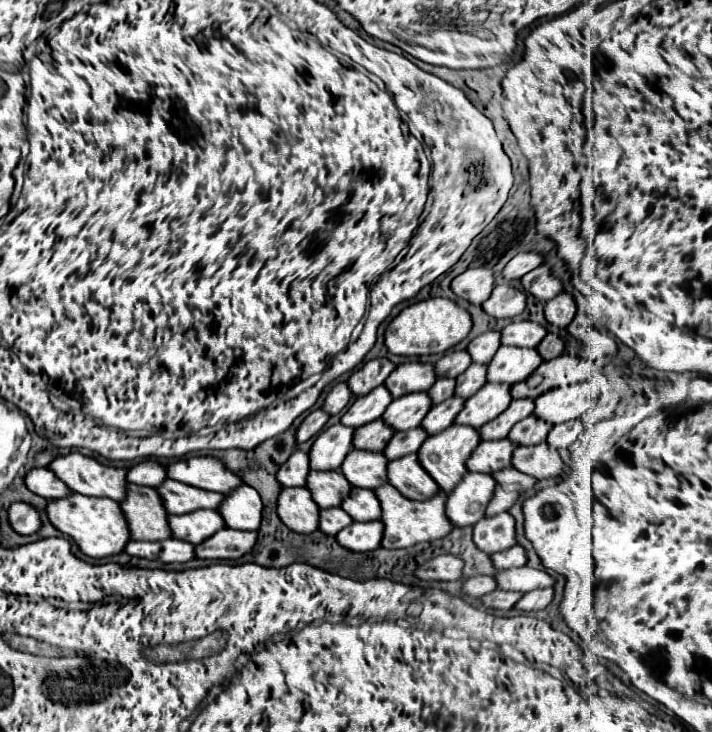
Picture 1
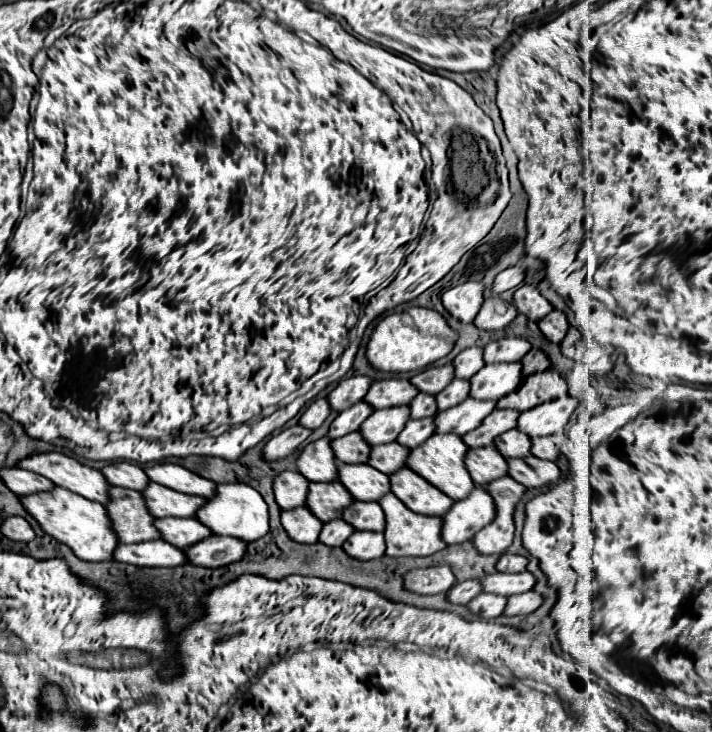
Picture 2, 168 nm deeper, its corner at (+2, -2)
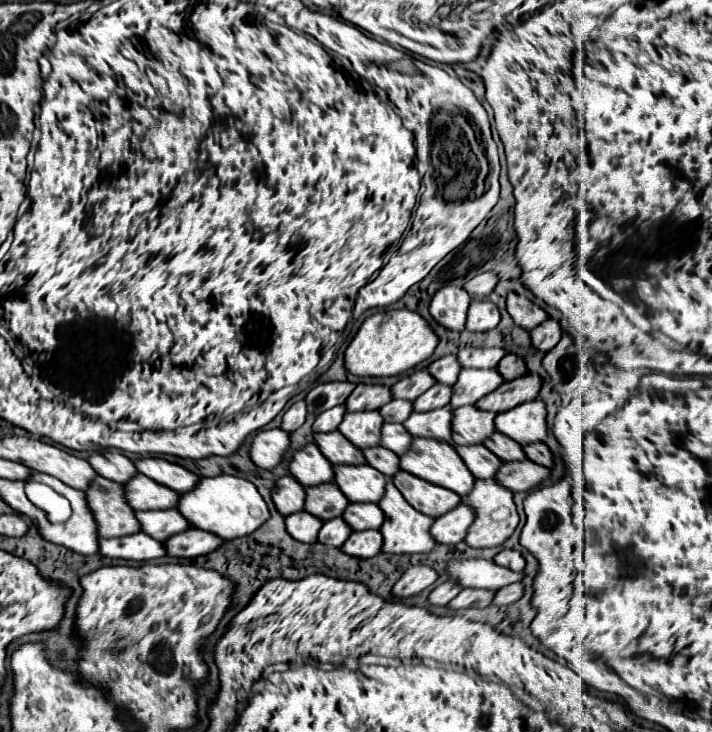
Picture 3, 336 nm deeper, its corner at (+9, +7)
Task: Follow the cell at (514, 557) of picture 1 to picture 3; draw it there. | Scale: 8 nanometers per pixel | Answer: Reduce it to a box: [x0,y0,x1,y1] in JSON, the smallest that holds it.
[494,549,524,573]

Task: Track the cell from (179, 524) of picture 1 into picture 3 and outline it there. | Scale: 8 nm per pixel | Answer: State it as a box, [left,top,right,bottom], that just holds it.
[134,509,188,543]

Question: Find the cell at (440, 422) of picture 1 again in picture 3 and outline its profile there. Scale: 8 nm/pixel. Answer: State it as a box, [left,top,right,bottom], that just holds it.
[378,423,412,455]

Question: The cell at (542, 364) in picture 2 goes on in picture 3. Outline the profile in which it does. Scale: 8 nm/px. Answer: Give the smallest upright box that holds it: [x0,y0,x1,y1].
[496,353,528,381]

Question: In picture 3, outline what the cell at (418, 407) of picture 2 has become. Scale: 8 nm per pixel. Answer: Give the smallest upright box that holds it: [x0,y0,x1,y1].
[380,399,412,423]

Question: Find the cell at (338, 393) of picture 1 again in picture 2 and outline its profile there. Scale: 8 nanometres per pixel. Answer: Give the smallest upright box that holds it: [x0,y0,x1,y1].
[301,398,331,430]

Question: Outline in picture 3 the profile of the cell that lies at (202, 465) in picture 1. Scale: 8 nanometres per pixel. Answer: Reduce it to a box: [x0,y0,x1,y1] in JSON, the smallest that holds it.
[134,459,198,495]

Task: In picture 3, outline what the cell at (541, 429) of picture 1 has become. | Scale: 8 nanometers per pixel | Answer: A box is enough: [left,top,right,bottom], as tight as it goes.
[484,431,526,461]

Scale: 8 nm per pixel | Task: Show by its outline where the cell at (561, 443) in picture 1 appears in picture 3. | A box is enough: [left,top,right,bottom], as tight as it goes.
[524,443,552,469]

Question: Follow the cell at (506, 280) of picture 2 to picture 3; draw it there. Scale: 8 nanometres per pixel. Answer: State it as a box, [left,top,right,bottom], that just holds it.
[462,273,498,299]

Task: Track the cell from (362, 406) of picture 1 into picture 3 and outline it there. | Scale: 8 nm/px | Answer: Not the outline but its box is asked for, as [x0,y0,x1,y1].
[312,405,344,433]

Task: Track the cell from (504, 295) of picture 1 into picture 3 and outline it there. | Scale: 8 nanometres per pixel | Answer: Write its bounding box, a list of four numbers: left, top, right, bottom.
[466,299,500,331]

